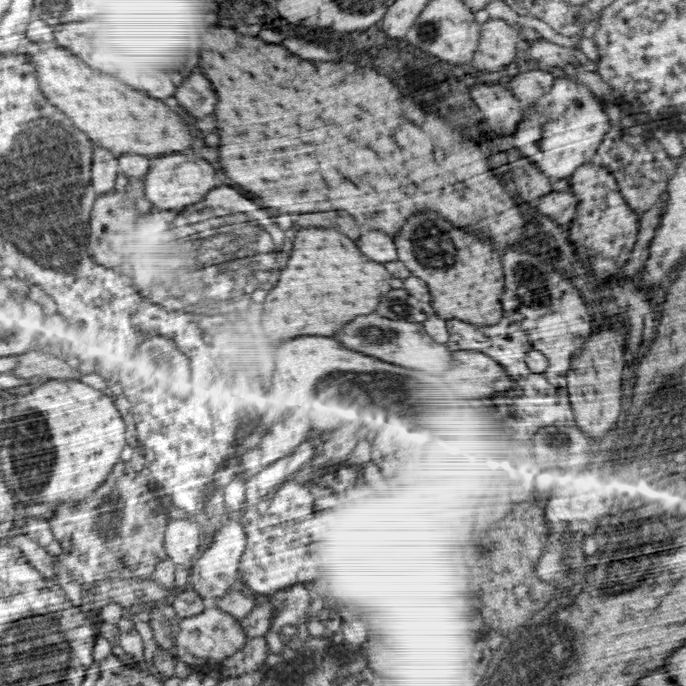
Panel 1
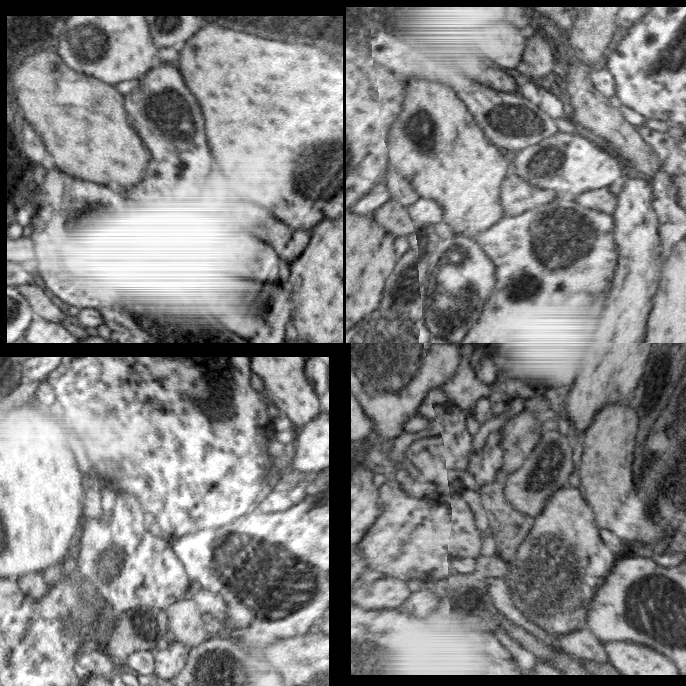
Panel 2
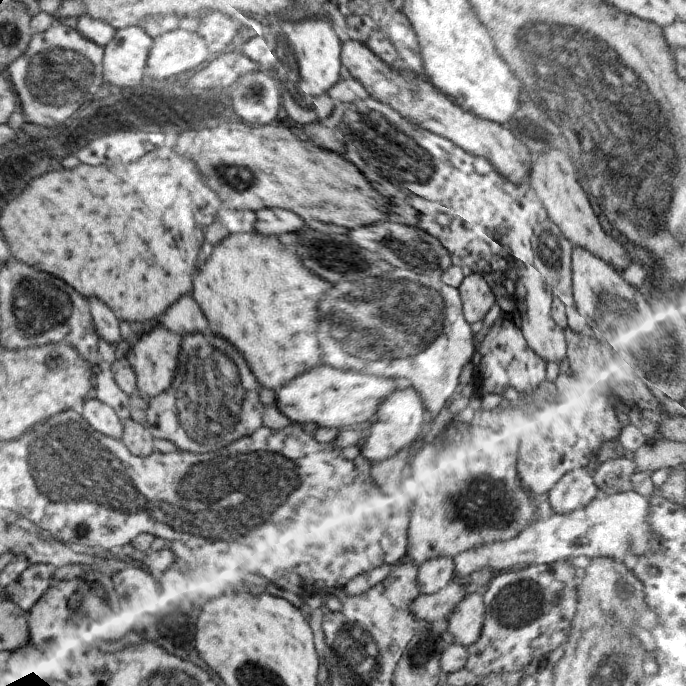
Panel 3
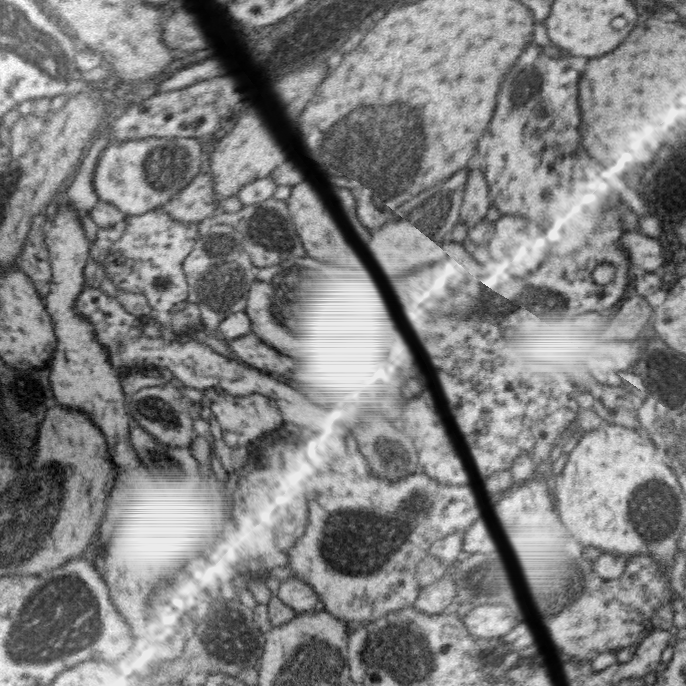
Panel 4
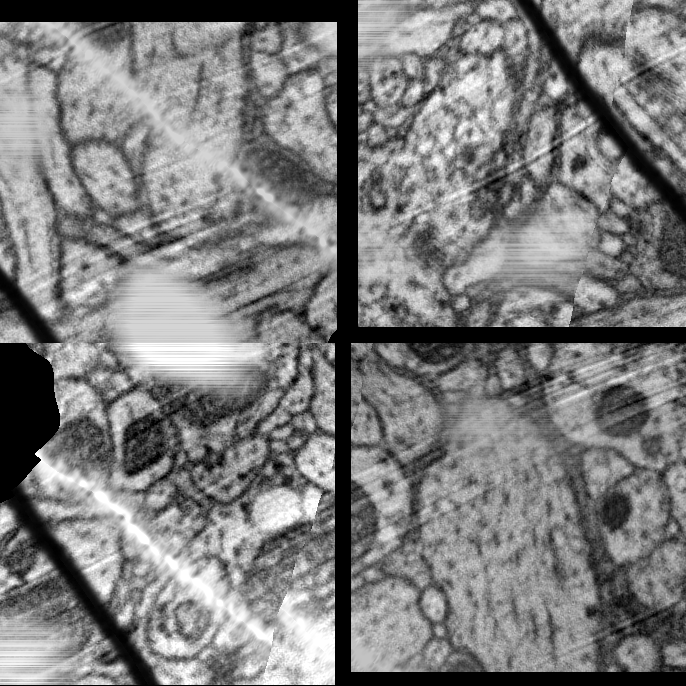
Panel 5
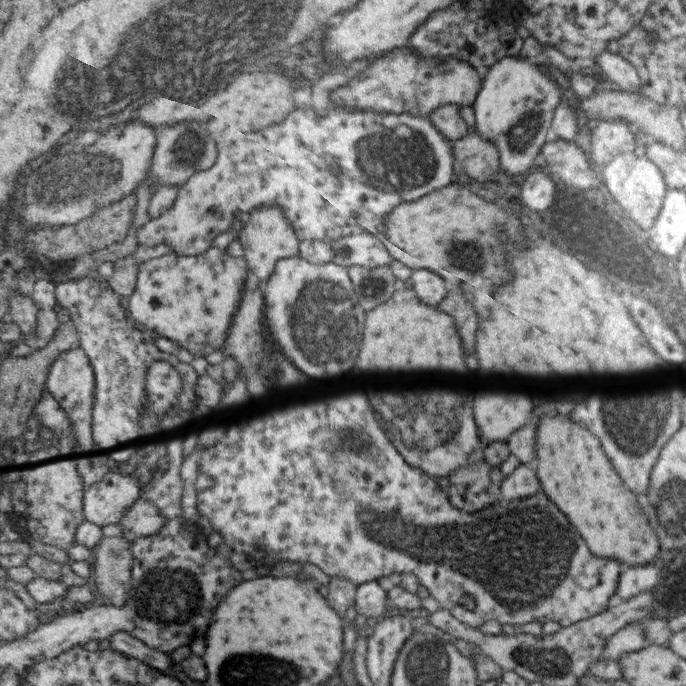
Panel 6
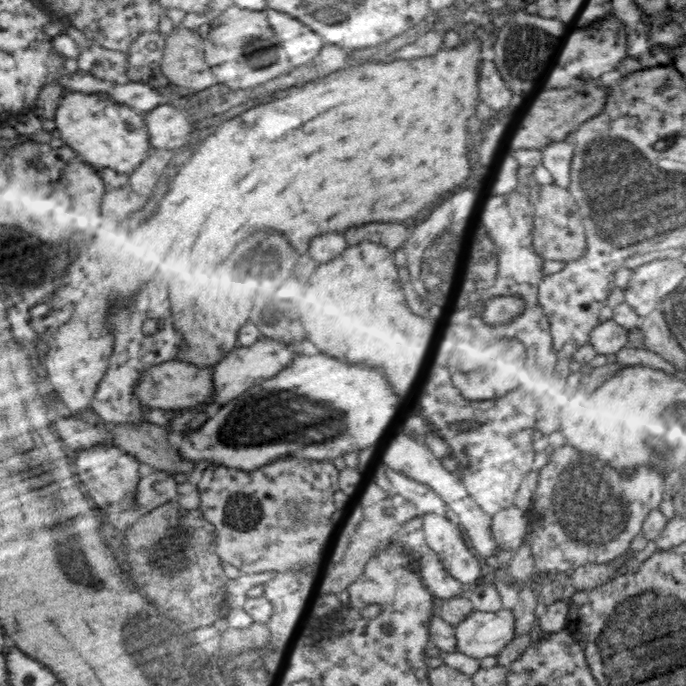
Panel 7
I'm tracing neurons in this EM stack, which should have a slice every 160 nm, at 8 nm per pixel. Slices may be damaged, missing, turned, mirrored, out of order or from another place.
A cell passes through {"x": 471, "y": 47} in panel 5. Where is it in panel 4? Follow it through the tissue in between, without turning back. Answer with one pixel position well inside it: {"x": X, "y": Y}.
{"x": 489, "y": 621}

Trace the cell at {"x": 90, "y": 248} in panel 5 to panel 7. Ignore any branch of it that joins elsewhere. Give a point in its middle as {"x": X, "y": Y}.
{"x": 110, "y": 476}

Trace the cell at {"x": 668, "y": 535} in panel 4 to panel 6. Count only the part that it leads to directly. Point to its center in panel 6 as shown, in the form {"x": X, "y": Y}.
{"x": 270, "y": 641}

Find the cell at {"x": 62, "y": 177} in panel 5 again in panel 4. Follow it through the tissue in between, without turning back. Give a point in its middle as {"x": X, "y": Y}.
{"x": 294, "y": 305}

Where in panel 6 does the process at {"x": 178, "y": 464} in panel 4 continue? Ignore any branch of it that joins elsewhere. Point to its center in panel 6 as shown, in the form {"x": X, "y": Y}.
{"x": 182, "y": 149}

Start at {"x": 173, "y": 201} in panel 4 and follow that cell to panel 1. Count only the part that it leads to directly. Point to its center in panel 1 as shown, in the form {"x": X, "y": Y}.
{"x": 531, "y": 183}

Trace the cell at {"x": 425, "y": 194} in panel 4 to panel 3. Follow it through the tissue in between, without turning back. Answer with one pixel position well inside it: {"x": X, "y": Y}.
{"x": 188, "y": 313}

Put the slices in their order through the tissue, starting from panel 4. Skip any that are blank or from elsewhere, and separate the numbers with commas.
4, 2, 3, 6, 1, 7, 5

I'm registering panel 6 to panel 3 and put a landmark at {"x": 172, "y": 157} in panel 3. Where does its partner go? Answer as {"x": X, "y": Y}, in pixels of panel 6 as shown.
{"x": 587, "y": 294}

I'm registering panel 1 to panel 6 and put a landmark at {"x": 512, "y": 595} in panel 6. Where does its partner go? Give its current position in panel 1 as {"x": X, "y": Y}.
{"x": 15, "y": 212}

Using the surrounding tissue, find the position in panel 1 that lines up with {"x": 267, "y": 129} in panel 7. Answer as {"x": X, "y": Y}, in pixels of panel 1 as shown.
{"x": 420, "y": 120}

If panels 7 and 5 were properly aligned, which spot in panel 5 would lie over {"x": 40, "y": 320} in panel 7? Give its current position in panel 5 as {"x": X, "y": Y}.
{"x": 233, "y": 215}

